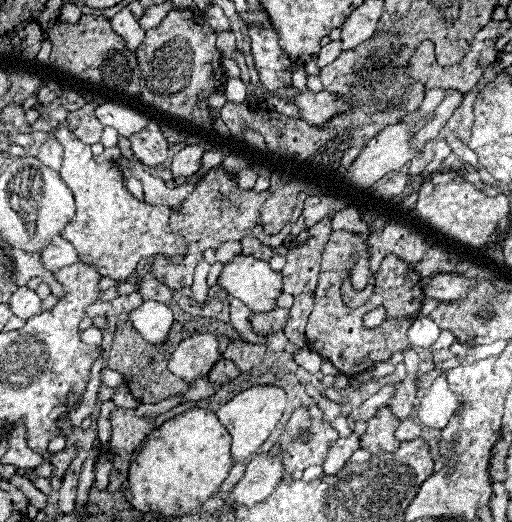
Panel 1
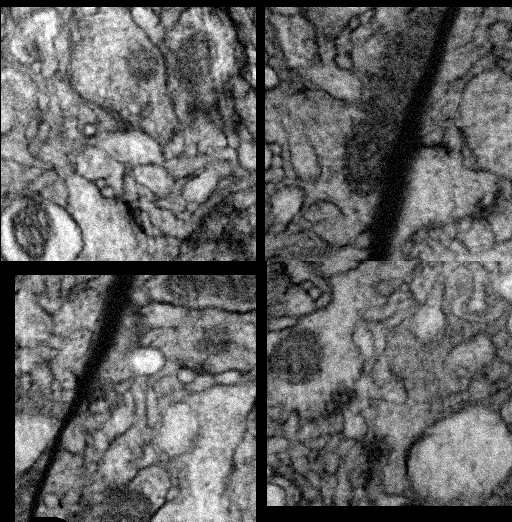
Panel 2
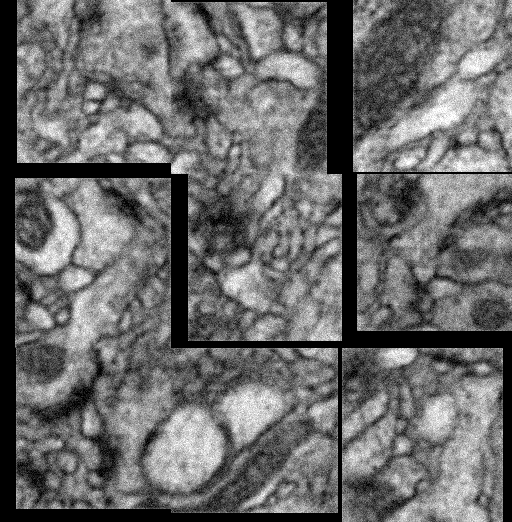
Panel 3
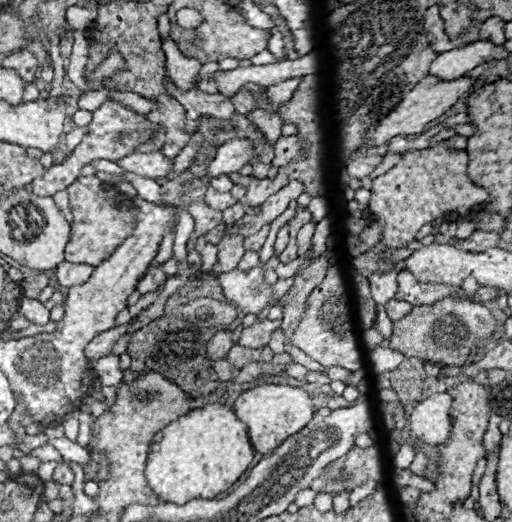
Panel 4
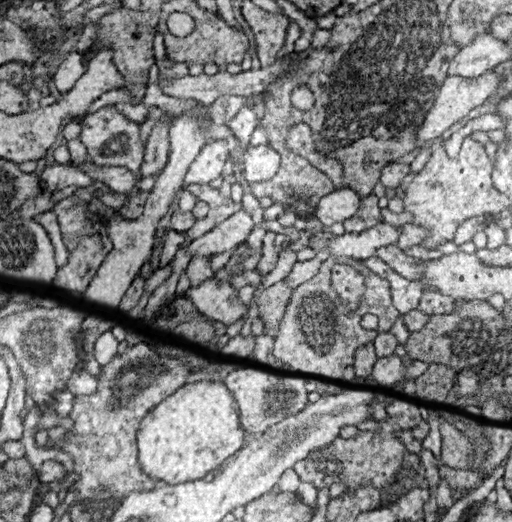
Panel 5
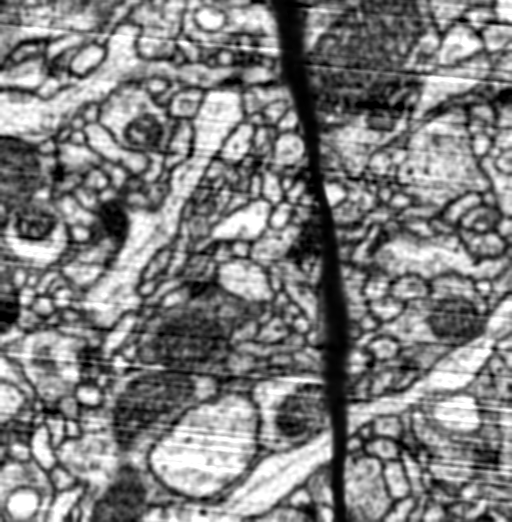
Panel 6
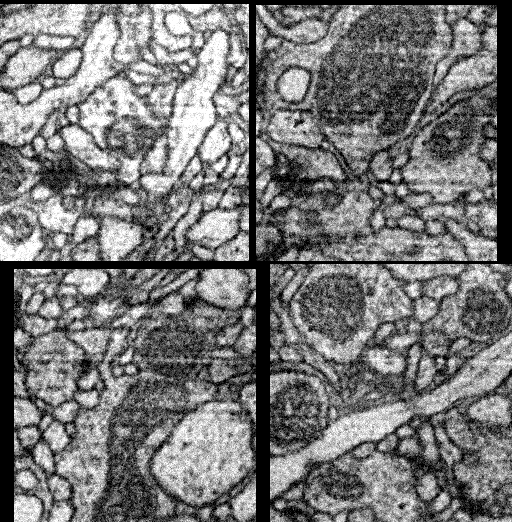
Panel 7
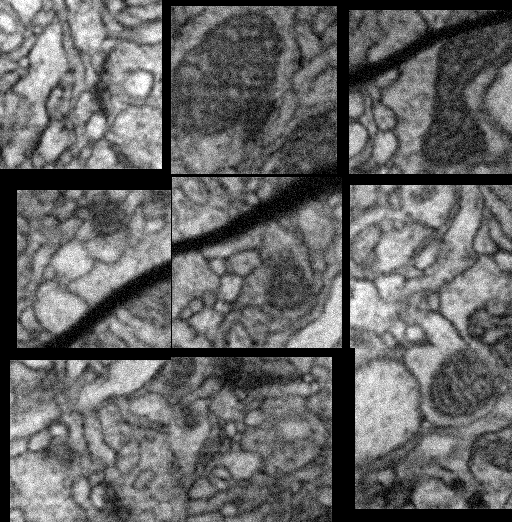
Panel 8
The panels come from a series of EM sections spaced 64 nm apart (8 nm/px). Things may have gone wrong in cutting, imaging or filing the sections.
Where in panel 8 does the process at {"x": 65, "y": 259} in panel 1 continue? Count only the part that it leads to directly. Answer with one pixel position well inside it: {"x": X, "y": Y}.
{"x": 242, "y": 464}

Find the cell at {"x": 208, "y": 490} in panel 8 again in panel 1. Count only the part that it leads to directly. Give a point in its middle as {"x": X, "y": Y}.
{"x": 25, "y": 304}

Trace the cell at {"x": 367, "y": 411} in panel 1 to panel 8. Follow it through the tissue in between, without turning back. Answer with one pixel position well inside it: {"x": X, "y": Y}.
{"x": 238, "y": 342}

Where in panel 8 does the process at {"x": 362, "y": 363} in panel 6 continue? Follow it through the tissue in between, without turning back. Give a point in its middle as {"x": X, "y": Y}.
{"x": 180, "y": 333}

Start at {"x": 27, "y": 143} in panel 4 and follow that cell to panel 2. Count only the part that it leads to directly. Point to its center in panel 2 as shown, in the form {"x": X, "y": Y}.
{"x": 118, "y": 251}

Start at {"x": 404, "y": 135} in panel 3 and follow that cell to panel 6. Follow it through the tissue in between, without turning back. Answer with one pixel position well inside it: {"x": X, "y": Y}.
{"x": 446, "y": 83}

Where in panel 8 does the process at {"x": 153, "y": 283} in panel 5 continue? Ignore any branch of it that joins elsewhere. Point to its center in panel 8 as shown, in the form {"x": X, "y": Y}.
{"x": 72, "y": 261}

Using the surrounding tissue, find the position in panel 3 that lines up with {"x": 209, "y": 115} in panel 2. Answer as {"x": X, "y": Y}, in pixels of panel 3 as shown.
{"x": 179, "y": 105}

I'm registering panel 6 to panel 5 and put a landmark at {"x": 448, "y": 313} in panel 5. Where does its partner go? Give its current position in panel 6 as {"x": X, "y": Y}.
{"x": 431, "y": 299}

